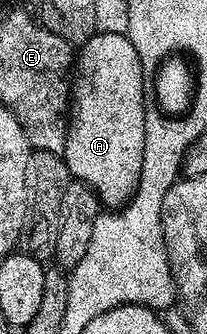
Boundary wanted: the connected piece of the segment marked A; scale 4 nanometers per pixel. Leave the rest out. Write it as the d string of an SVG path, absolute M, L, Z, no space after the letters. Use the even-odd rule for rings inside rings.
M97 33L90 40L86 40L79 47L74 58L74 81L70 86L70 117L68 119L68 139L66 148L62 155L64 162L68 165L68 173L75 181L83 182L96 193L101 203L108 208L123 208L128 201L136 195L136 189L142 176L142 152L146 144L146 120L144 119L144 92L142 60L138 60L138 52L134 52L134 44L130 44L127 34L112 35Z

